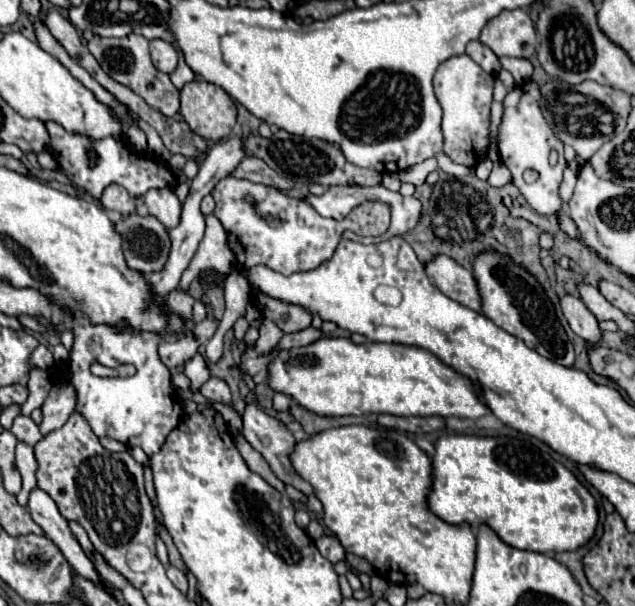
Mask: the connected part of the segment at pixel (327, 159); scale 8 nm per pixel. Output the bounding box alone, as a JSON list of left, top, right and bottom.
[242,129,382,187]

